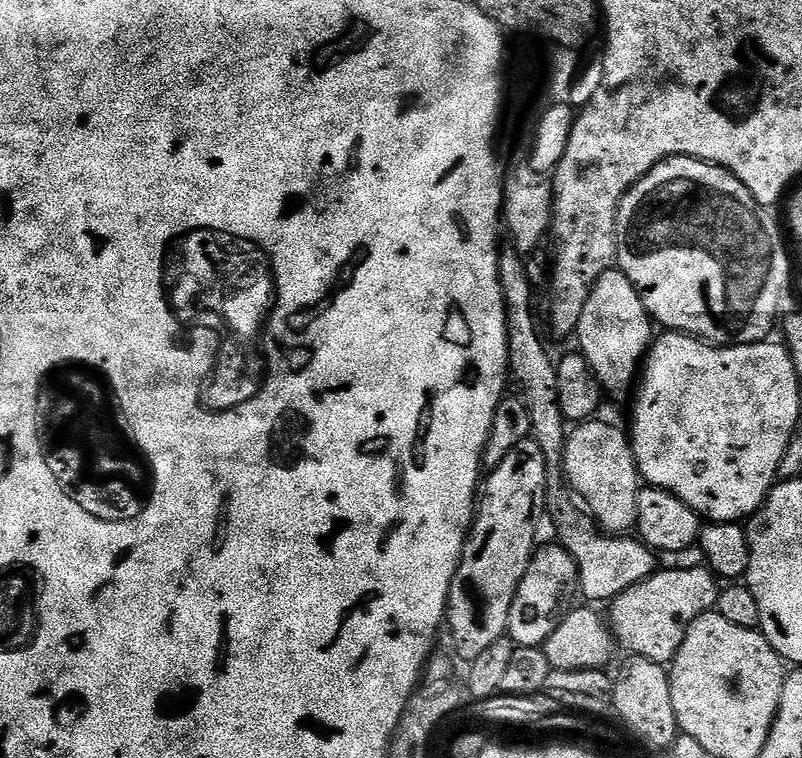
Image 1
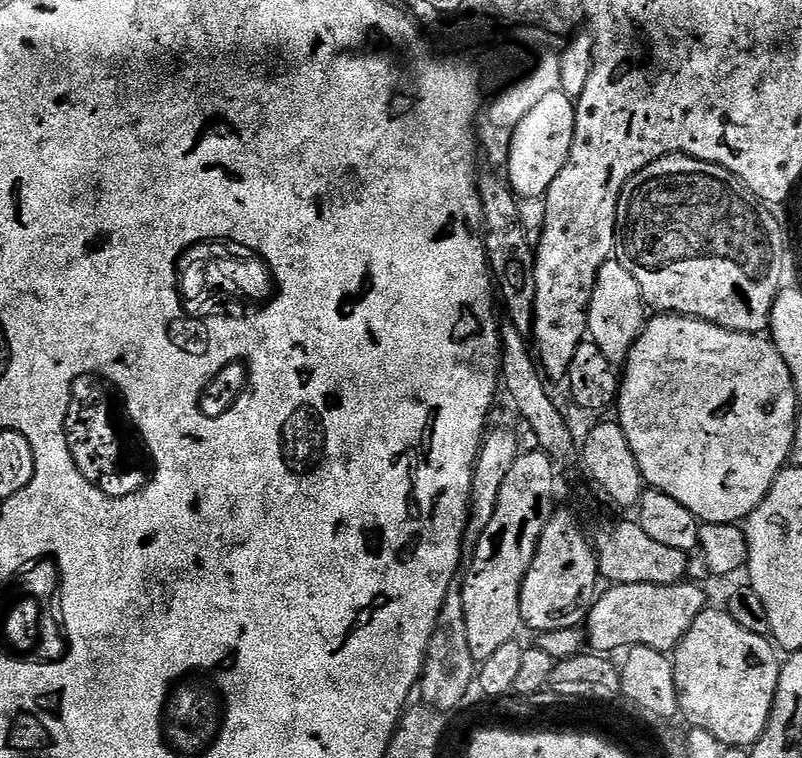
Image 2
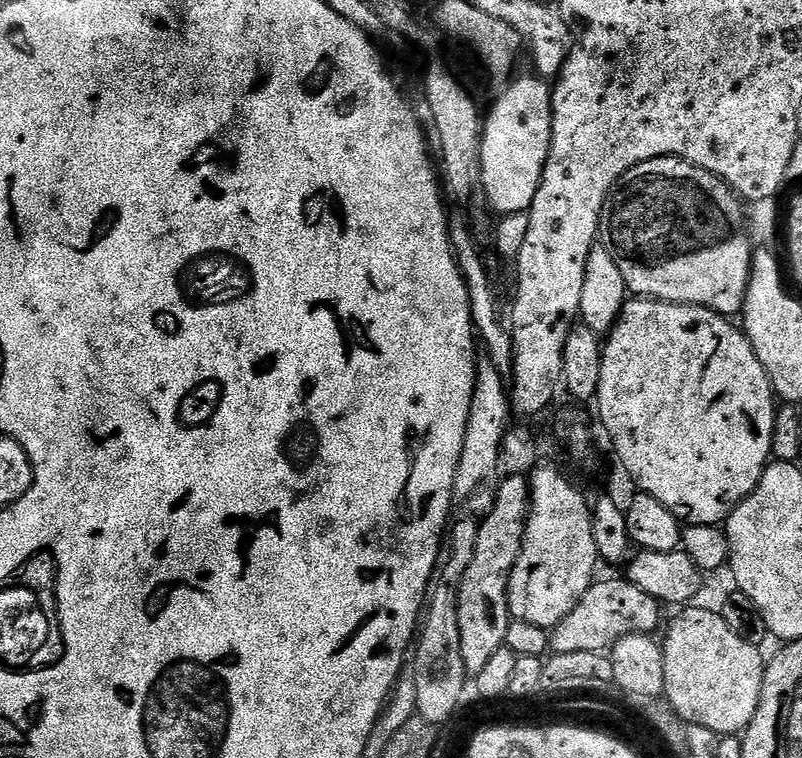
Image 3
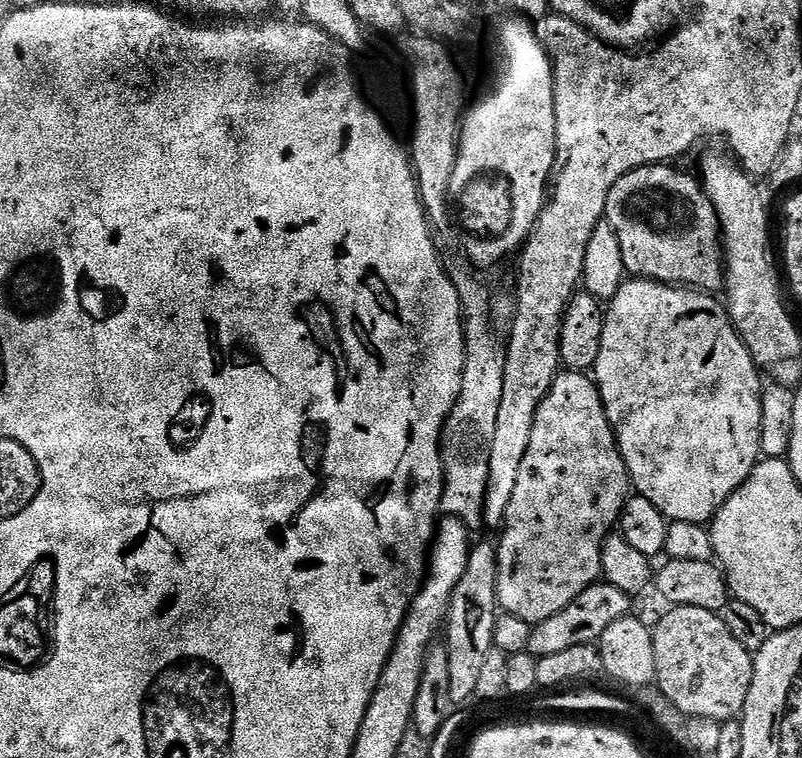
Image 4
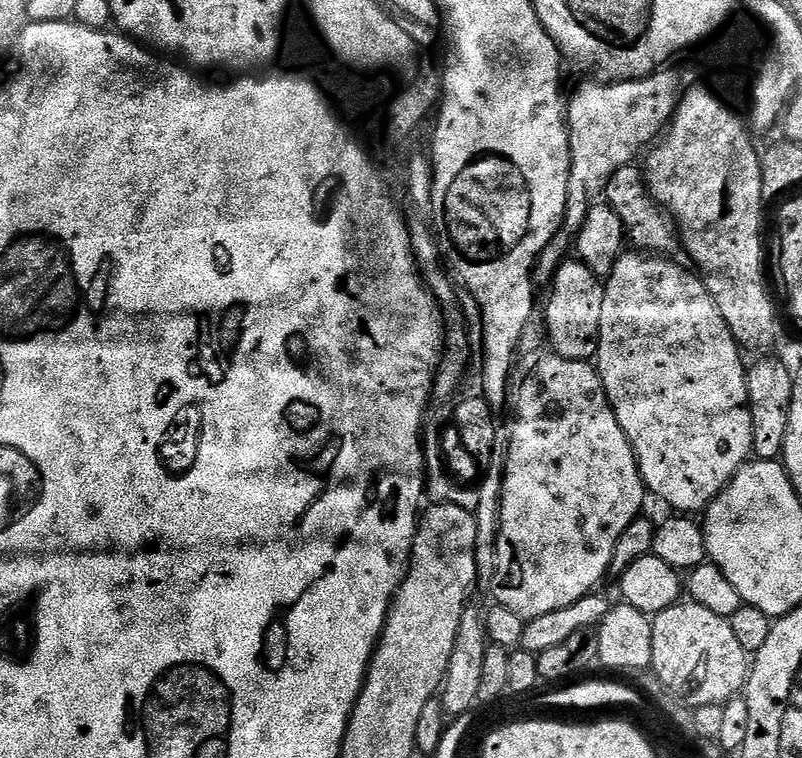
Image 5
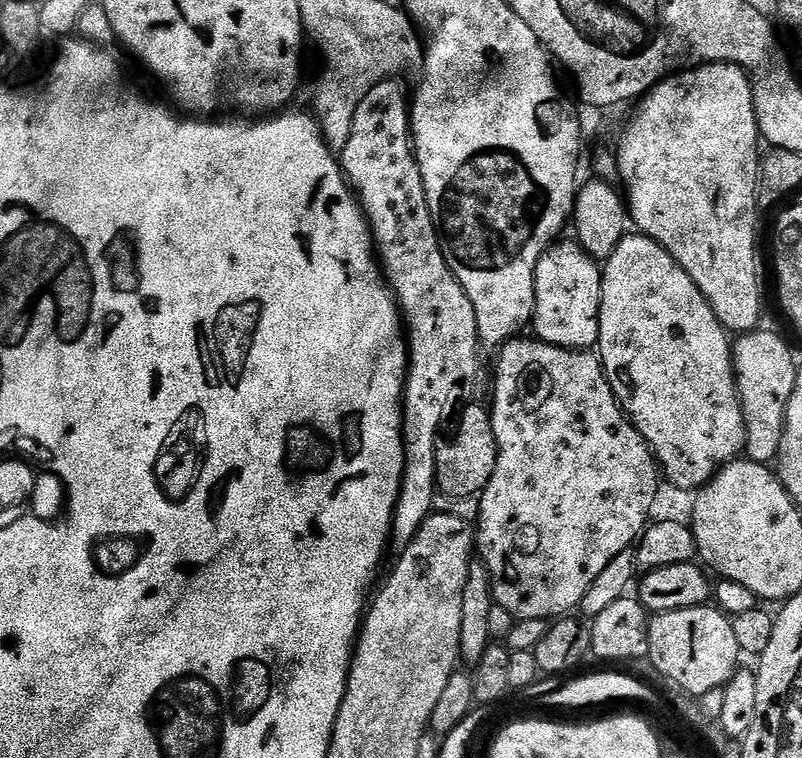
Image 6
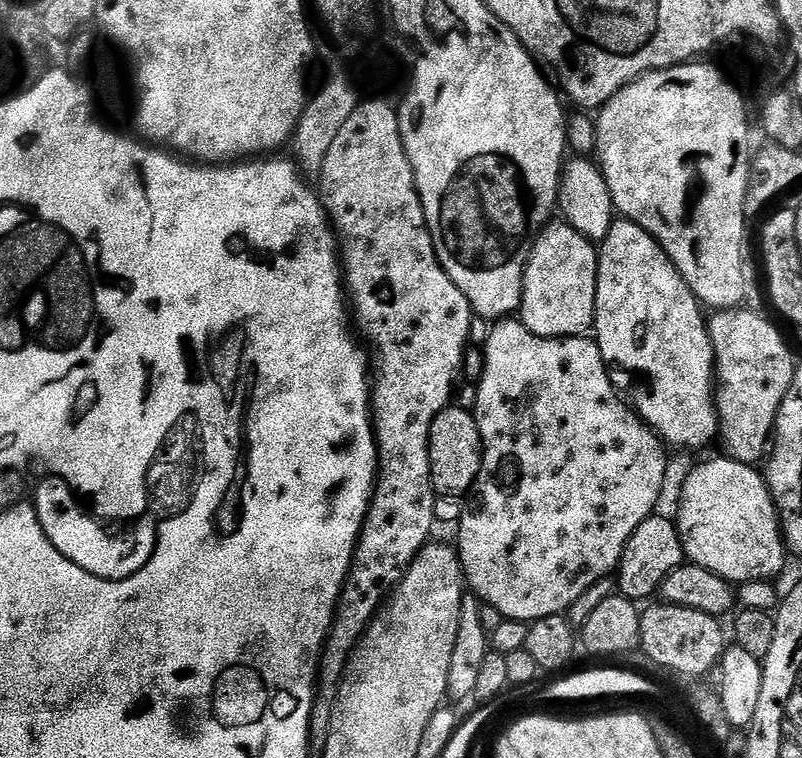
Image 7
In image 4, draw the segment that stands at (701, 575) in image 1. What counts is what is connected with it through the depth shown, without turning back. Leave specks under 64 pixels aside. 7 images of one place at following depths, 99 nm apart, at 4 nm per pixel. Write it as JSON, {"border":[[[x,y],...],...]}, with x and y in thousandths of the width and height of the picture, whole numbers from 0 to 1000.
{"border":[[[744,768],[726,778],[706,805],[696,805],[691,815],[683,815],[681,821],[667,825],[661,836],[657,860],[666,867],[685,865],[697,863],[701,858],[711,858],[713,852],[726,852],[727,850],[743,850],[771,821],[777,813],[784,811],[786,789],[771,773],[761,773],[757,768]]]}

